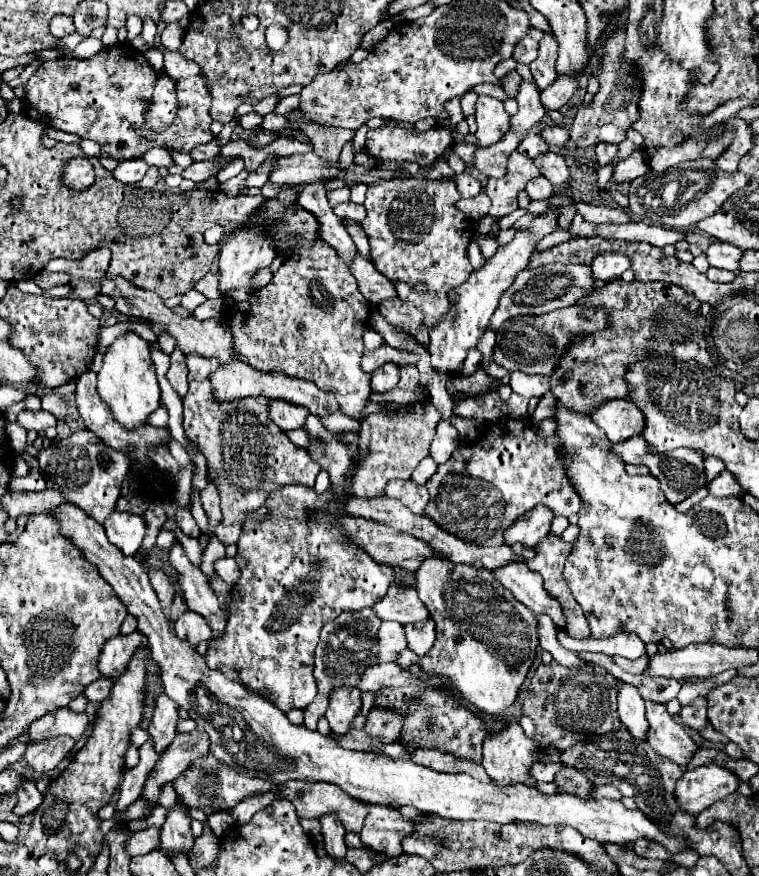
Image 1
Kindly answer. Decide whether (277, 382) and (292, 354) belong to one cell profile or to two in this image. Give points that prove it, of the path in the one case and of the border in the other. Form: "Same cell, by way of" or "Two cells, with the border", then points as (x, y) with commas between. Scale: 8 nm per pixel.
Two cells, with the border (239, 361), (245, 362), (248, 366), (259, 371), (283, 372), (288, 376), (312, 381), (318, 388), (324, 389), (326, 392), (332, 392), (333, 395)

